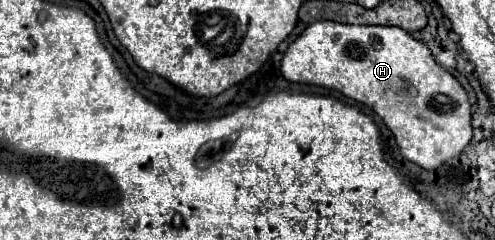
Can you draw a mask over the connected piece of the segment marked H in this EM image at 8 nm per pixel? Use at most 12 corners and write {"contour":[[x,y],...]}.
{"contour":[[315,22],[291,82],[373,108],[425,170],[471,142],[465,88],[399,26]]}

